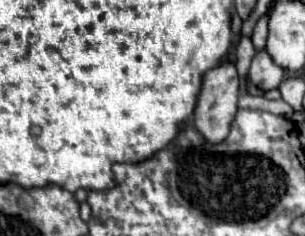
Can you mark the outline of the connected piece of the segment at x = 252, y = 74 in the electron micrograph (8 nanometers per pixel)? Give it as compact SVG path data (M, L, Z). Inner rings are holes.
M265 50L257 52L253 62L251 62L251 68L249 68L249 82L253 86L257 86L259 90L267 92L267 90L273 90L277 88L281 82L283 82L283 68L279 68Z

